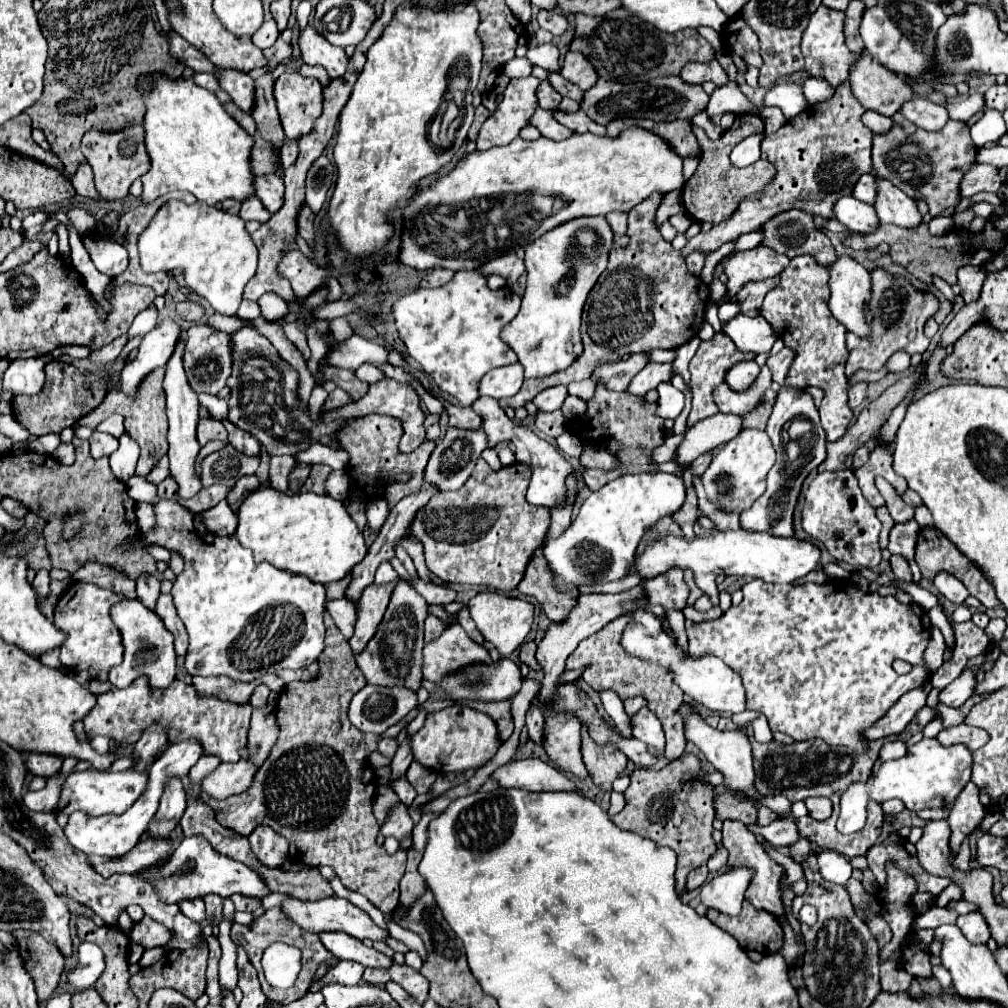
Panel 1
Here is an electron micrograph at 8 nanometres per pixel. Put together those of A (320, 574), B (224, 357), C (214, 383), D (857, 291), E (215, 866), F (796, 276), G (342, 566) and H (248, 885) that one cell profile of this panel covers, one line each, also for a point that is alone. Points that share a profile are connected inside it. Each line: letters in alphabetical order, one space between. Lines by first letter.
A G
B C
D
E H
F

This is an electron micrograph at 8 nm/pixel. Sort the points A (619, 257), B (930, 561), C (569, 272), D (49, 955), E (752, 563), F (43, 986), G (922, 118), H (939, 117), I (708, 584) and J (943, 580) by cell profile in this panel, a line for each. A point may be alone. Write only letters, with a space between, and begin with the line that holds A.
A
B
C
D F
E I
G H
J

